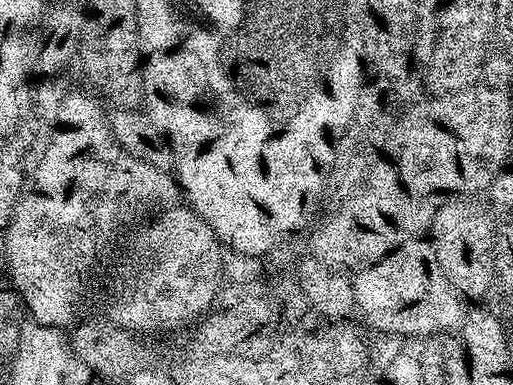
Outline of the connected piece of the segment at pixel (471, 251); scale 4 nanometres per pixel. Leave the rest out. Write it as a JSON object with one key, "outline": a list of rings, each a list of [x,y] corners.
{"outline":[[[447,196],[442,199],[437,208],[437,212],[433,216],[433,224],[431,225],[429,231],[429,241],[433,252],[437,252],[437,260],[441,263],[441,269],[444,270],[445,276],[449,280],[449,284],[453,284],[453,288],[457,288],[459,297],[464,300],[470,300],[470,298],[483,298],[486,296],[490,290],[496,285],[495,281],[495,238],[493,237],[493,230],[491,234],[491,218],[487,215],[487,210],[485,207],[479,203],[480,199],[475,196]]]}

